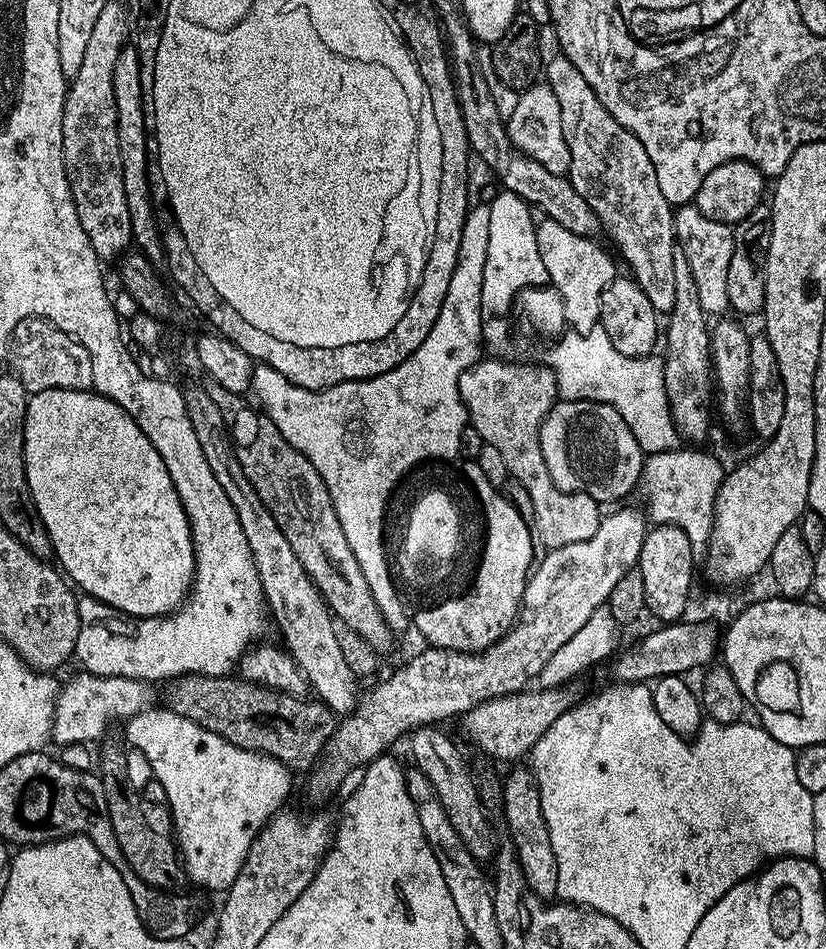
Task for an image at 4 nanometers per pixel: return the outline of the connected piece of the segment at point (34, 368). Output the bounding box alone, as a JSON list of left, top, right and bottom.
[10,322,94,394]

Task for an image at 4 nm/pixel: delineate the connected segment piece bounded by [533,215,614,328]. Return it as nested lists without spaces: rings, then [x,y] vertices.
[[[541,215],[533,226],[535,246],[545,267],[545,272],[552,276],[552,283],[564,295],[568,303],[571,319],[585,328],[593,328],[602,316],[602,298],[606,294],[606,282],[614,274],[614,268],[608,256],[587,235],[578,234],[570,227],[565,227],[558,219]]]

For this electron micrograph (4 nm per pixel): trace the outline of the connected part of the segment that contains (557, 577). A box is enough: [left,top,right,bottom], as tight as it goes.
[460,515,648,706]

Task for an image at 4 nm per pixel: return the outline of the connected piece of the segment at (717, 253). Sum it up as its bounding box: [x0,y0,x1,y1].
[674,204,736,318]

